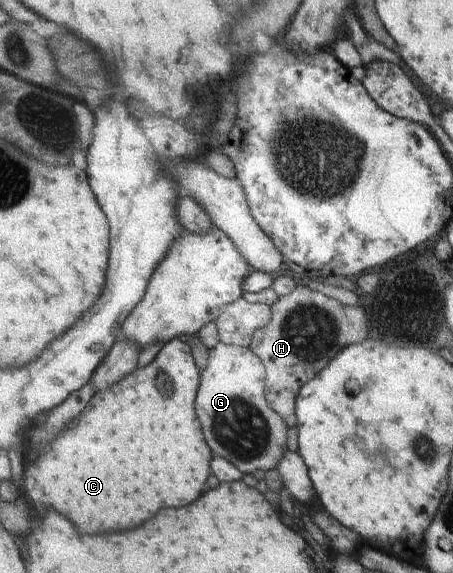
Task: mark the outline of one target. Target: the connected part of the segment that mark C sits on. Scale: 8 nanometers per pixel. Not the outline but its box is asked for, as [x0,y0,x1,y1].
[22,338,214,533]

